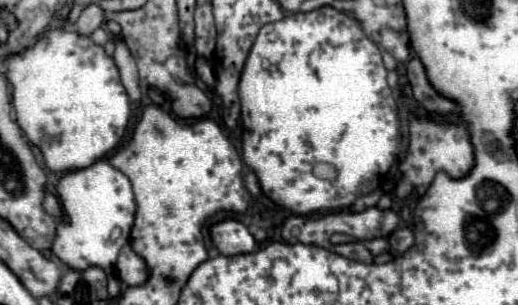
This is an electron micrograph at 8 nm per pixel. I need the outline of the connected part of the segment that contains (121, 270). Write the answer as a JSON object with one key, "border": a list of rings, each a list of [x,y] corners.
{"border":[[[129,245],[121,249],[119,261],[117,261],[117,273],[121,281],[125,281],[127,285],[141,285],[147,279],[147,269],[143,259]]]}

